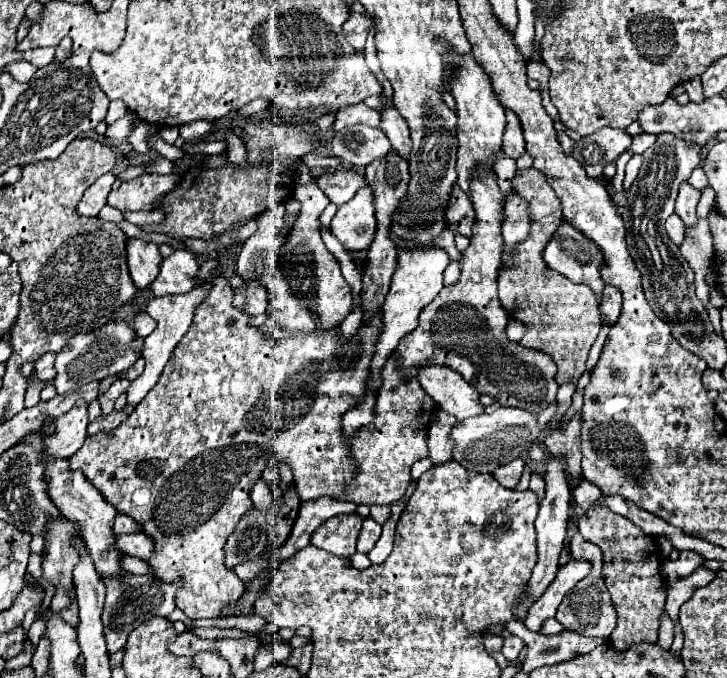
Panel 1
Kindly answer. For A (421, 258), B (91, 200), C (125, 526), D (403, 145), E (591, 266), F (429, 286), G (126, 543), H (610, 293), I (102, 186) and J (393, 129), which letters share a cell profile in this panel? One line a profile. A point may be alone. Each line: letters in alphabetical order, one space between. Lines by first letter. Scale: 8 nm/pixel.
A F
B I
C
D J
E
G
H

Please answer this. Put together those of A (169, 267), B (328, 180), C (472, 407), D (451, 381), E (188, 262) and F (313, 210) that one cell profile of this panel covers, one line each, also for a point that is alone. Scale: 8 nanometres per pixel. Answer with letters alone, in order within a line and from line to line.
A E
B
C D
F

